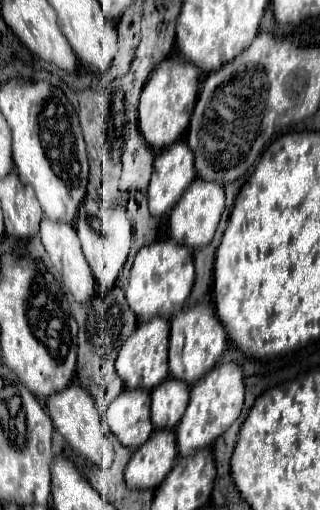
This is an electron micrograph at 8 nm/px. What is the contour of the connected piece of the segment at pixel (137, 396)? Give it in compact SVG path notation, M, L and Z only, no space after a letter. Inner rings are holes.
M125 388L105 410L107 424L127 448L139 448L155 430L151 422L151 392Z

